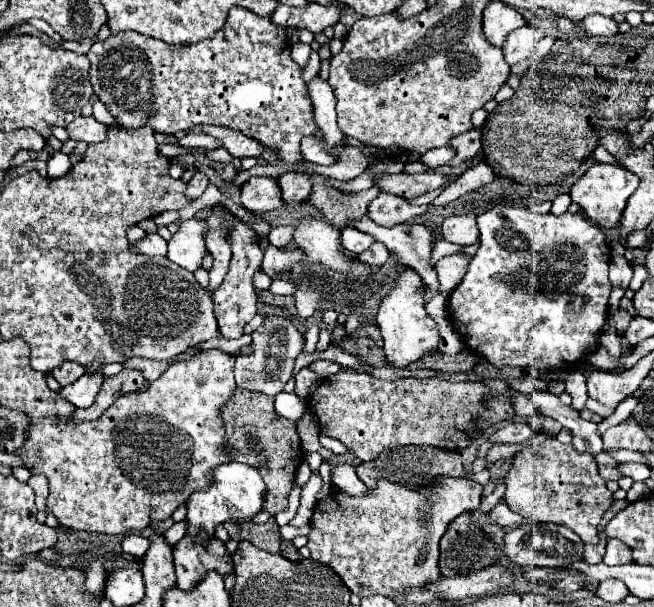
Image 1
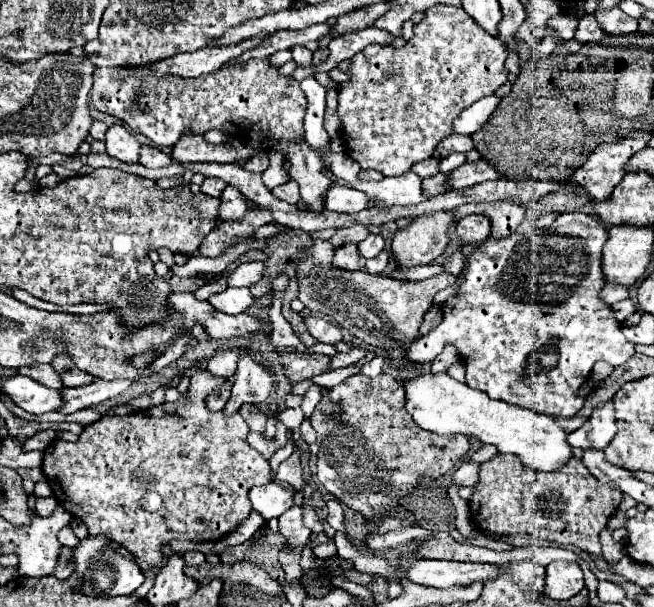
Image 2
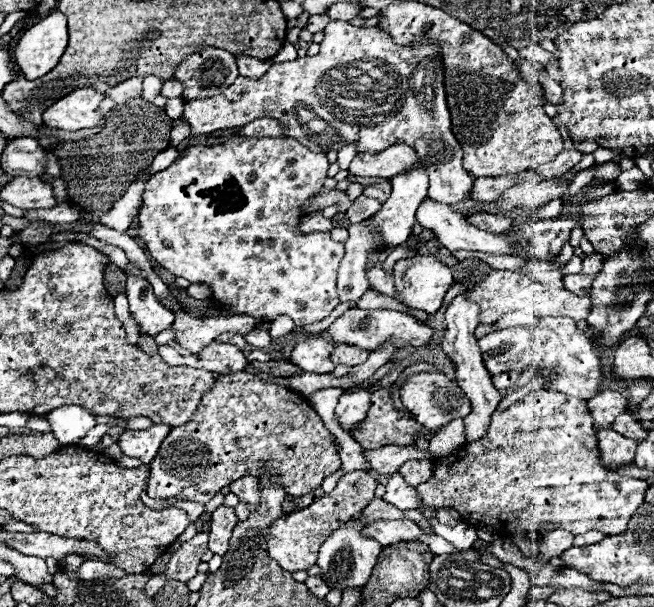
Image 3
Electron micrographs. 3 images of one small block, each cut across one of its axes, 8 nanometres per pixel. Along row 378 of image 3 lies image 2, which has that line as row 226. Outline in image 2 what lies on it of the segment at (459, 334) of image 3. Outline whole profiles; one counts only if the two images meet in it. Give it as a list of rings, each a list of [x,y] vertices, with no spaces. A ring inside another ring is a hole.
[[[470,214],[456,222],[456,232],[464,244],[482,242],[490,236],[490,218],[484,214]]]

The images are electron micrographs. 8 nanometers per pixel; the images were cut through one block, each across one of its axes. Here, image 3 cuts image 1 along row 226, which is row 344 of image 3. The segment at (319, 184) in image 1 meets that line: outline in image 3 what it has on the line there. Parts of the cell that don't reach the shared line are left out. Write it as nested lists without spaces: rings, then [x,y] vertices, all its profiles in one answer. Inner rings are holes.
[[[336,344],[336,350],[332,354],[334,364],[344,364],[344,366],[358,366],[362,360],[368,358],[368,352],[358,348],[358,346],[346,346],[346,344]]]

